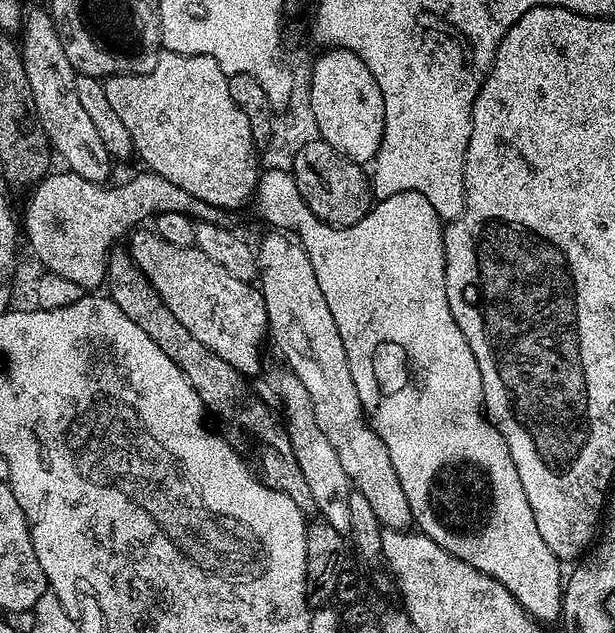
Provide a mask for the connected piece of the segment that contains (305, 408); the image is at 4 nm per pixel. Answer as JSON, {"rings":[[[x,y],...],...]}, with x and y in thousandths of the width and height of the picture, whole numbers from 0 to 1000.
{"rings":[[[462,583],[449,599],[449,618],[455,622],[455,630],[462,635],[462,656],[468,660],[465,667],[465,679],[468,682],[468,695],[478,712],[478,722],[485,728],[485,741],[491,741],[491,754],[498,754],[498,766],[504,766],[504,782],[511,785],[511,798],[514,807],[522,814],[525,825],[543,829],[543,836],[566,842],[569,840],[569,810],[566,809],[566,780],[576,771],[566,761],[563,754],[563,741],[556,741],[556,728],[550,728],[550,716],[543,716],[543,703],[537,703],[537,697],[530,697],[530,684],[524,684],[524,678],[517,678],[517,671],[511,665],[511,640],[504,633],[504,621],[498,621],[498,608],[491,608],[491,602],[485,602],[485,596],[473,586]]]}

